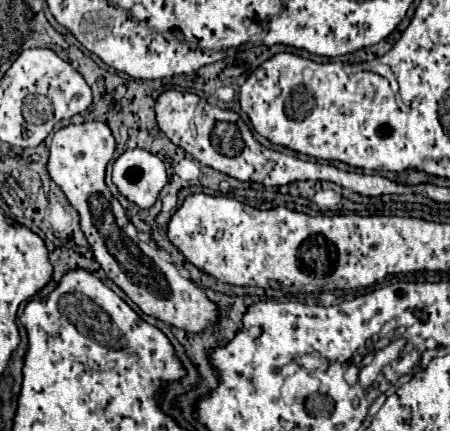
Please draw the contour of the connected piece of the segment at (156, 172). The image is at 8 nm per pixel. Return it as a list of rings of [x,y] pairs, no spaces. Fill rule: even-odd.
[[[126,150],[112,166],[112,182],[124,198],[142,210],[156,204],[160,192],[168,184],[164,162],[148,150]]]

